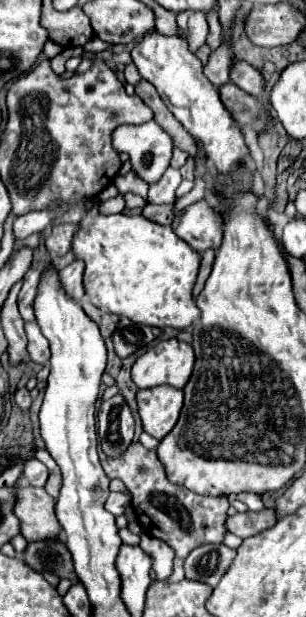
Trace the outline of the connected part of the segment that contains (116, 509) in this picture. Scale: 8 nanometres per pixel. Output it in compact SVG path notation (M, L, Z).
M111 492L107 502L105 502L105 510L111 512L113 516L121 516L125 512L125 504L131 500L131 494L115 494Z

